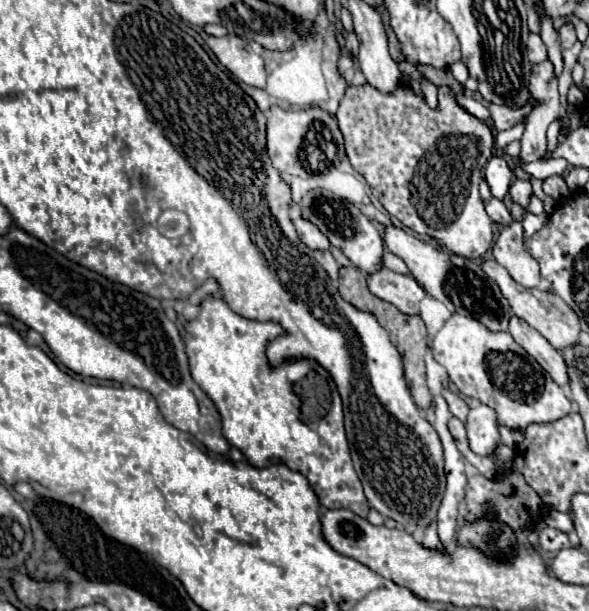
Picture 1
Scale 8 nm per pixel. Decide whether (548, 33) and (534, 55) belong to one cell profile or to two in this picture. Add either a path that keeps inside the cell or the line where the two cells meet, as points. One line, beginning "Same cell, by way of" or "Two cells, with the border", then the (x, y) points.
Two cells, with the border (539, 33), (540, 37), (542, 38), (542, 41), (544, 42), (544, 45), (547, 47), (548, 58)

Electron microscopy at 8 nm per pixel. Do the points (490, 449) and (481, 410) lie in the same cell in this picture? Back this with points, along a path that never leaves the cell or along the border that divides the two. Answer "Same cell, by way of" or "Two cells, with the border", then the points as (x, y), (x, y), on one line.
Same cell, by way of (490, 447)

